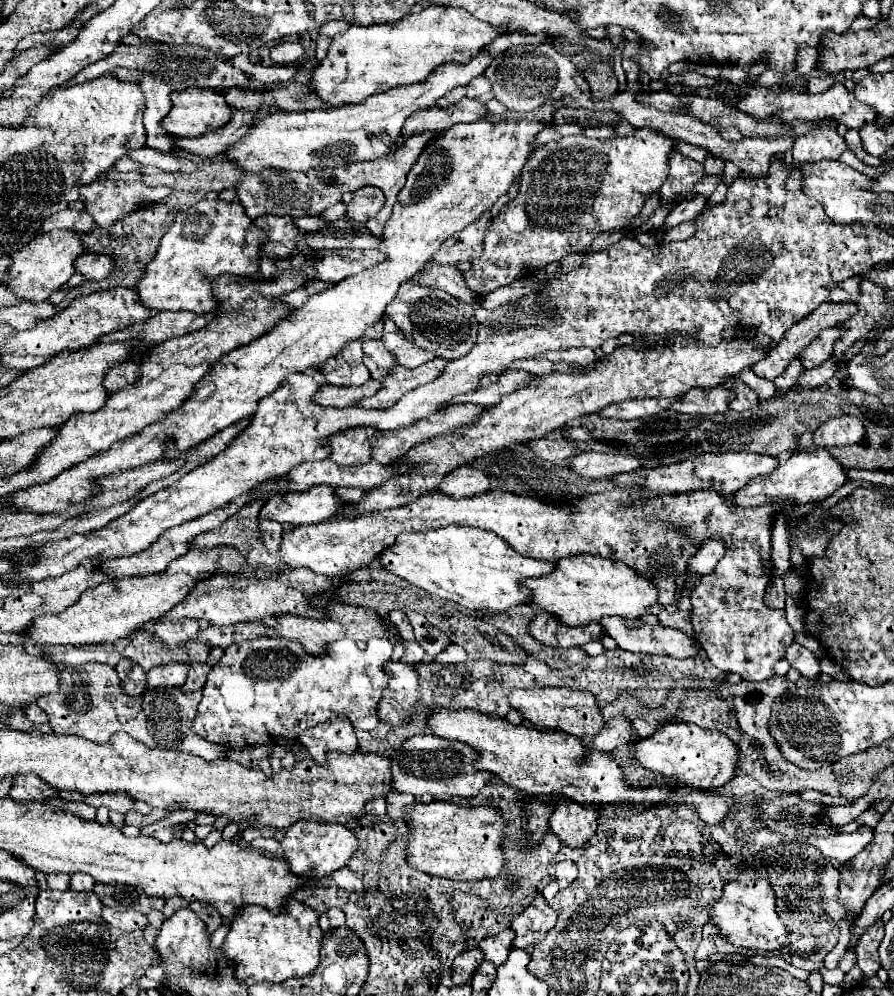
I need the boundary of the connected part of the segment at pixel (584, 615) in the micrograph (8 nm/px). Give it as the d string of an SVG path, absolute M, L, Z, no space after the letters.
M569 556L557 560L557 568L545 578L529 578L523 582L533 592L533 602L543 610L555 614L567 626L597 624L603 616L641 618L657 604L655 584L637 574L625 562L609 560L603 556Z

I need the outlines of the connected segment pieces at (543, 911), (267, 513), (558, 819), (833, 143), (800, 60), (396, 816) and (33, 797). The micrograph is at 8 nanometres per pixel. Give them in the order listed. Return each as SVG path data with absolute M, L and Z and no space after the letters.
M539 894L521 914L511 918L511 928L515 930L515 948L531 948L537 946L547 932L555 926L557 914L547 906L545 898Z
M313 486L301 494L283 494L267 500L259 512L263 520L281 524L315 524L337 514L341 500L335 498L331 486Z
M555 798L553 812L549 816L549 830L567 846L583 846L595 834L597 818L599 818L599 814L593 808L587 808L579 802L569 802L569 798Z
M821 128L817 132L799 136L793 144L793 166L801 168L809 162L819 160L837 160L841 152L847 150L847 144L841 136L837 136L835 130Z
M805 47L797 56L796 72L800 75L809 74L814 68L818 58L818 52L814 48Z
M391 792L387 796L387 814L393 820L403 820L405 814L413 808L415 798L411 794L401 794L401 792Z
M35 774L18 775L9 790L9 796L15 802L26 804L30 802L45 802L51 796L57 796L59 792L44 782Z

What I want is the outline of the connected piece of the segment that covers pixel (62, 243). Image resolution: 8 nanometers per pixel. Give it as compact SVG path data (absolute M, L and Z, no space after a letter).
M53 230L49 234L35 236L29 244L23 246L23 250L17 250L13 254L13 266L9 268L9 288L23 300L31 302L43 302L53 292L61 290L65 282L75 274L73 262L87 252L81 242L81 234L73 234L71 230Z

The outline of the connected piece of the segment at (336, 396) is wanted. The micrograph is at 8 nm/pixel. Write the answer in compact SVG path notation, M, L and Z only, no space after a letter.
M369 380L361 386L331 386L325 384L313 398L321 406L333 406L333 408L345 408L345 406L355 406L361 398L367 398L369 394L375 394L381 390L379 380Z

